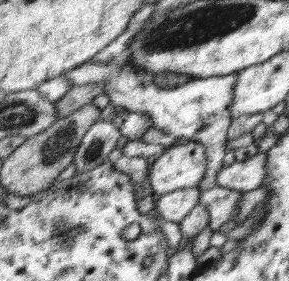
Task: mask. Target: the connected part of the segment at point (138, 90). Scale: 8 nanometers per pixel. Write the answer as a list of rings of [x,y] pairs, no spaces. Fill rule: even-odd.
[[[119,59],[109,63],[90,61],[64,75],[73,80],[76,87],[102,82],[105,94],[110,96],[113,106],[147,113],[153,118],[154,128],[174,136],[178,142],[197,141],[204,144],[210,158],[209,176],[200,187],[212,190],[219,186],[218,177],[226,168],[224,158],[229,151],[229,132],[234,123],[232,105],[236,99],[236,87],[241,72],[233,72],[226,76],[194,78],[176,88],[160,88],[154,81],[145,83],[143,74],[134,69],[127,69],[123,65],[123,60]]]

